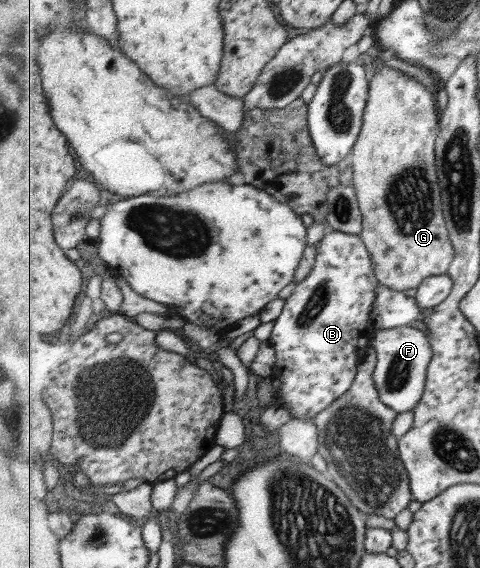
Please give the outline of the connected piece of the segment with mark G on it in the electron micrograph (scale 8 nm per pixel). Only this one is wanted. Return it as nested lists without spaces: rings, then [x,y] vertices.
[[[374,63],[377,66],[377,71],[374,72],[374,76],[370,81],[370,94],[367,101],[366,111],[364,114],[364,121],[362,124],[362,131],[360,132],[357,144],[351,155],[351,168],[354,171],[354,188],[357,190],[357,196],[359,198],[360,210],[363,216],[363,230],[360,232],[360,236],[365,242],[366,247],[370,251],[370,256],[374,260],[375,272],[377,272],[378,280],[382,286],[389,288],[393,291],[406,292],[407,290],[417,288],[421,284],[429,279],[431,276],[440,276],[447,274],[451,263],[454,262],[455,245],[453,245],[453,239],[450,237],[449,227],[445,222],[445,214],[443,214],[444,203],[442,199],[442,188],[439,178],[437,178],[438,168],[435,166],[435,140],[438,140],[439,132],[439,114],[437,114],[437,102],[435,102],[435,96],[427,90],[425,84],[421,84],[417,78],[411,78],[395,68],[389,66],[383,66],[379,63]]]

